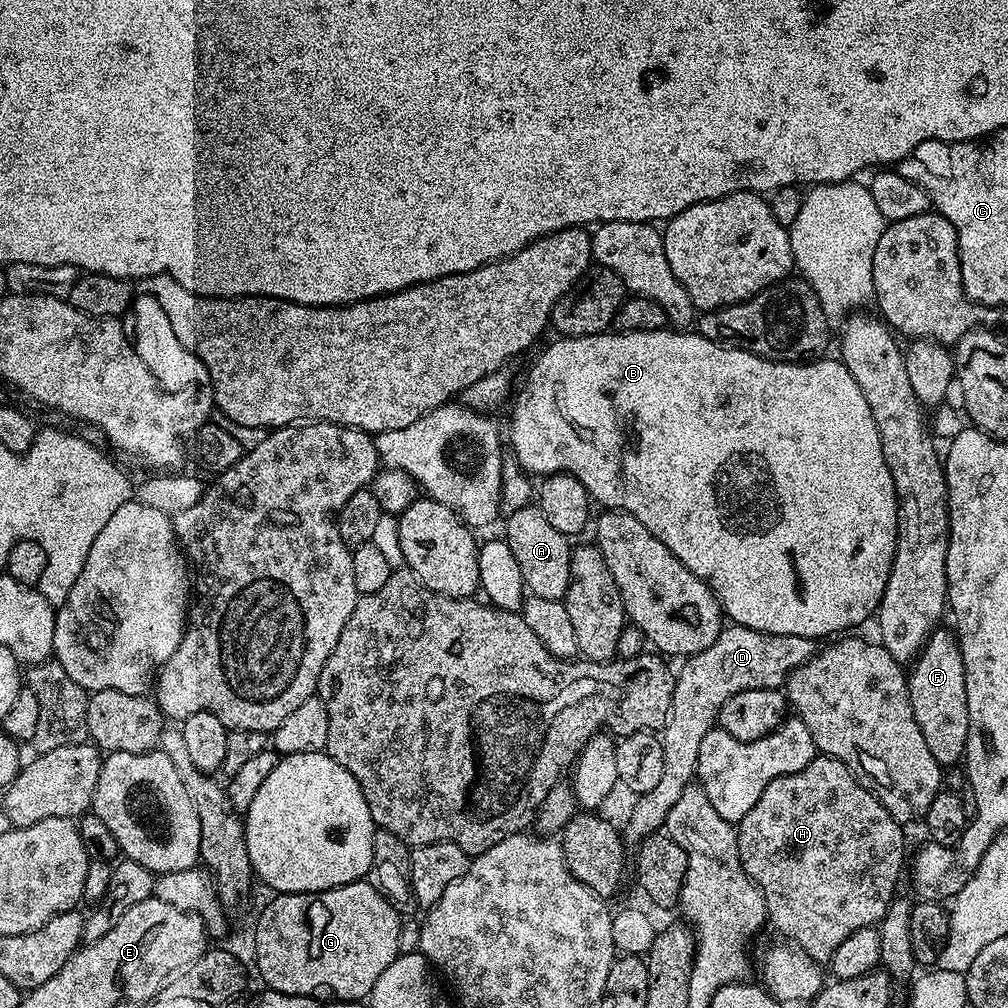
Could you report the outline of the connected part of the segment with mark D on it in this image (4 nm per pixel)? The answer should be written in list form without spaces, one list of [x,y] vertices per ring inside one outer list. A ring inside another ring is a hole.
[[[732,624],[731,626],[721,627],[718,638],[714,638],[714,642],[710,646],[706,646],[706,650],[702,650],[698,654],[687,657],[683,661],[684,664],[675,673],[676,685],[674,686],[674,698],[670,702],[670,714],[668,715],[668,721],[663,726],[662,731],[659,733],[660,745],[662,746],[662,779],[658,782],[658,786],[654,786],[654,790],[645,792],[635,797],[636,805],[632,808],[632,813],[628,816],[628,832],[626,828],[626,836],[629,841],[639,842],[644,837],[651,834],[651,832],[659,832],[665,827],[668,815],[670,814],[670,806],[674,806],[674,802],[678,802],[678,798],[682,798],[682,790],[687,784],[693,783],[696,767],[698,766],[698,749],[702,747],[702,738],[706,738],[706,734],[711,728],[717,727],[720,719],[720,711],[722,710],[722,702],[726,702],[726,698],[730,698],[734,694],[738,694],[742,690],[762,690],[763,688],[780,688],[781,685],[787,681],[788,675],[793,672],[794,669],[800,668],[804,663],[814,655],[813,641],[802,638],[801,636],[795,636],[794,634],[766,634],[765,632],[759,632],[758,630],[750,630],[744,628],[741,624]]]

